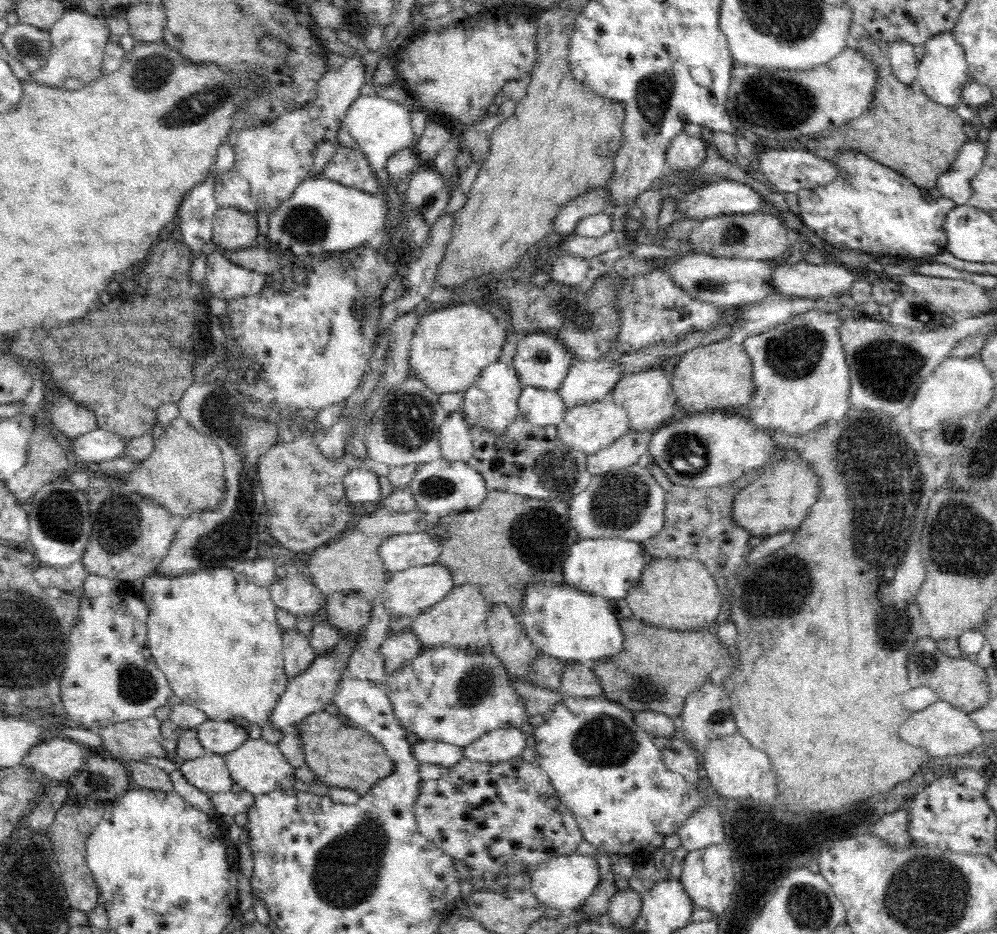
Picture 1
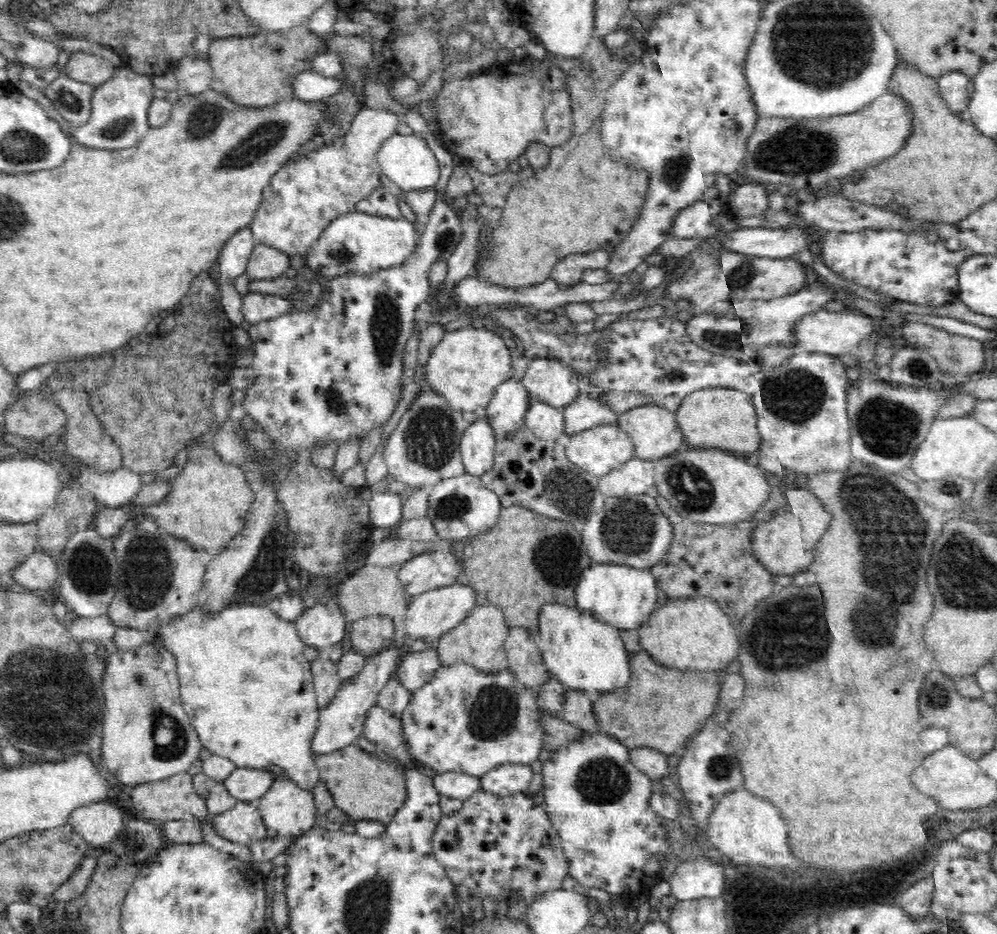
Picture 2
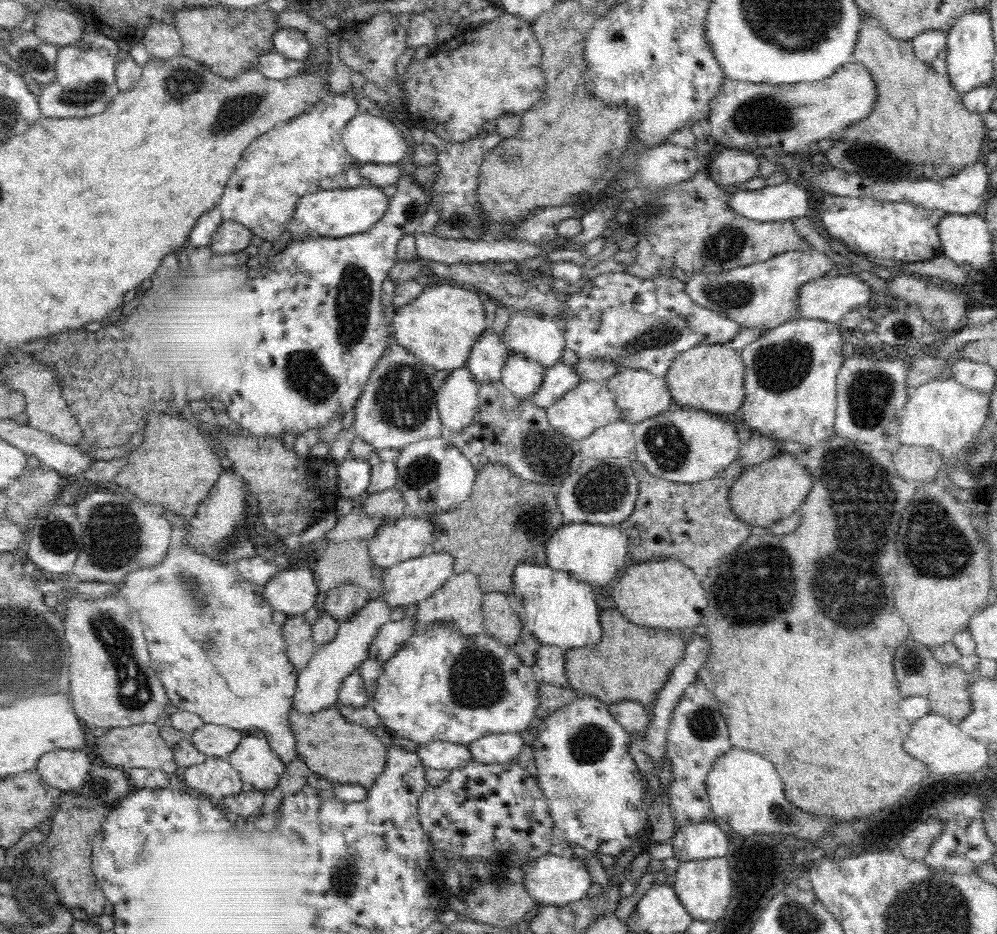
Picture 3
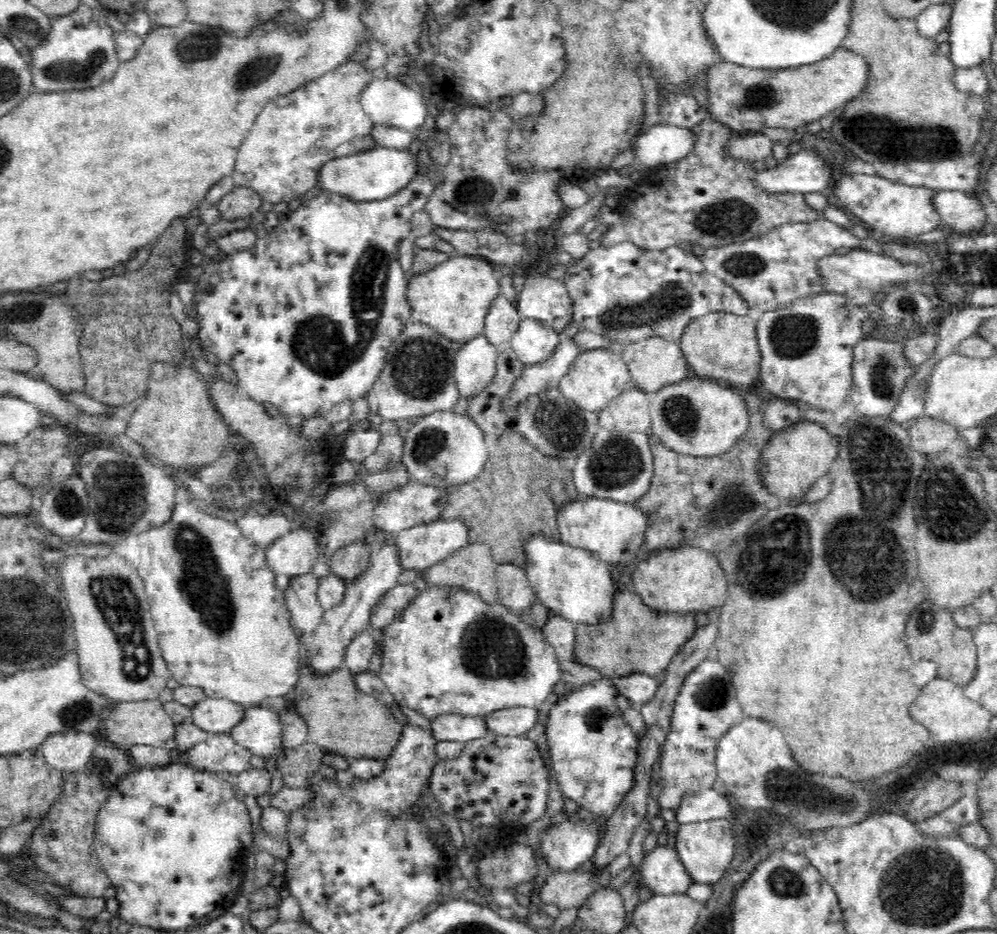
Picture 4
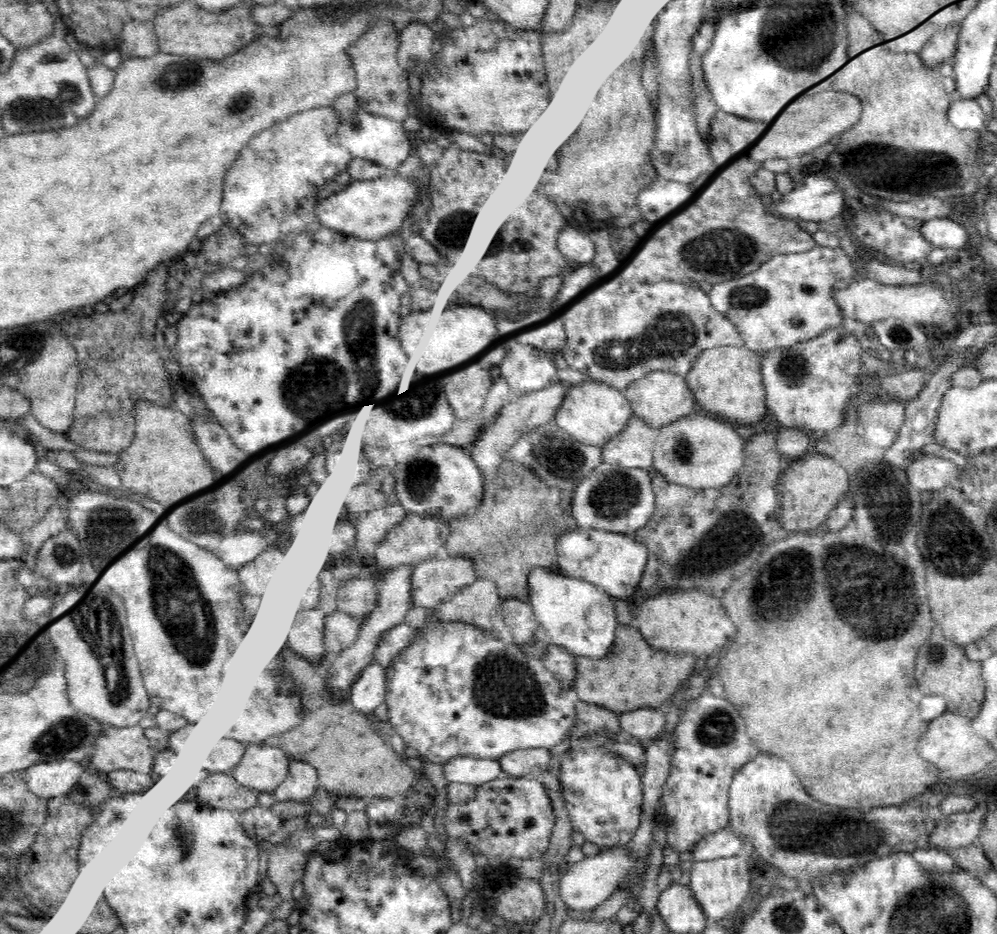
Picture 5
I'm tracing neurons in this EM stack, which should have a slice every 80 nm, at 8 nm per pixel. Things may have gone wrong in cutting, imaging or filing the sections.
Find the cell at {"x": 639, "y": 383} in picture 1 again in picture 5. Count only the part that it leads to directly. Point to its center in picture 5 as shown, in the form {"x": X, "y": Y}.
{"x": 663, "y": 398}

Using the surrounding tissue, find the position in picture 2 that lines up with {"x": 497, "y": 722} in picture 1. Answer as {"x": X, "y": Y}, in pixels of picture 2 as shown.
{"x": 506, "y": 750}

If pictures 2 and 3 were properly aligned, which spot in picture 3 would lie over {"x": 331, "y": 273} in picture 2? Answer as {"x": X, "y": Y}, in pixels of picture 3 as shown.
{"x": 297, "y": 243}

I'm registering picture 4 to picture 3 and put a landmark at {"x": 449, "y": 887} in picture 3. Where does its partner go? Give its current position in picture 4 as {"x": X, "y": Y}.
{"x": 458, "y": 856}

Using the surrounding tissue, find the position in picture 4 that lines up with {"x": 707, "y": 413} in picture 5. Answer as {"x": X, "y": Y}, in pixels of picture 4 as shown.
{"x": 703, "y": 381}

